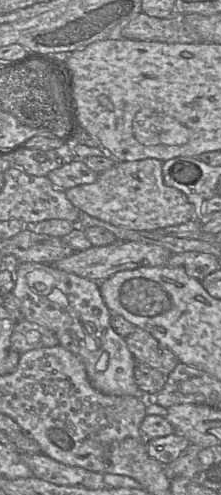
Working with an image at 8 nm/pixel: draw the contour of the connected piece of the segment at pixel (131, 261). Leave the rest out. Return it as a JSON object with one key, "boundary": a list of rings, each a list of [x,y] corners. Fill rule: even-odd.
{"boundary":[[[116,241],[105,246],[91,246],[84,251],[73,253],[52,265],[59,270],[76,274],[80,277],[96,281],[100,284],[117,272],[137,269],[139,267],[152,267],[166,265],[172,253],[159,245],[146,244],[135,241]]]}

